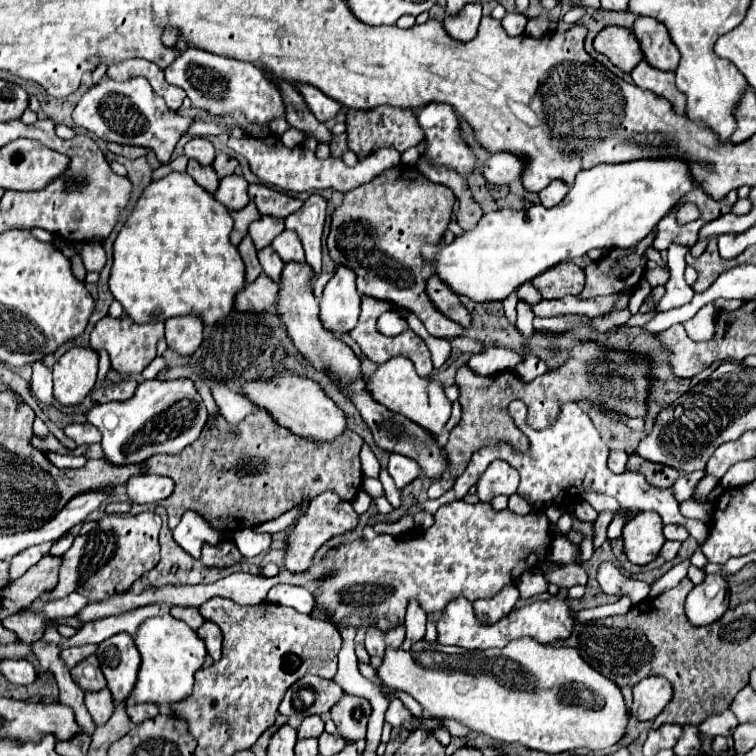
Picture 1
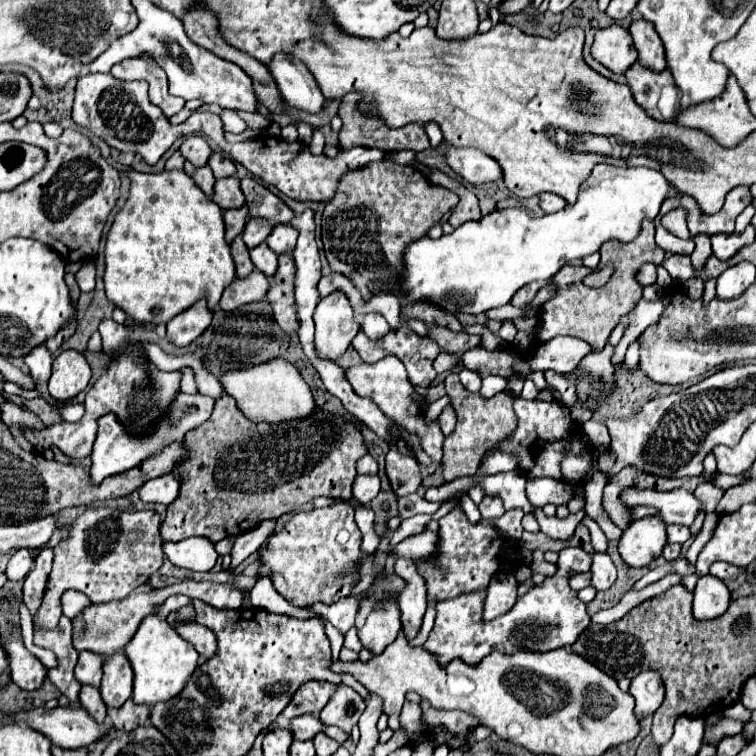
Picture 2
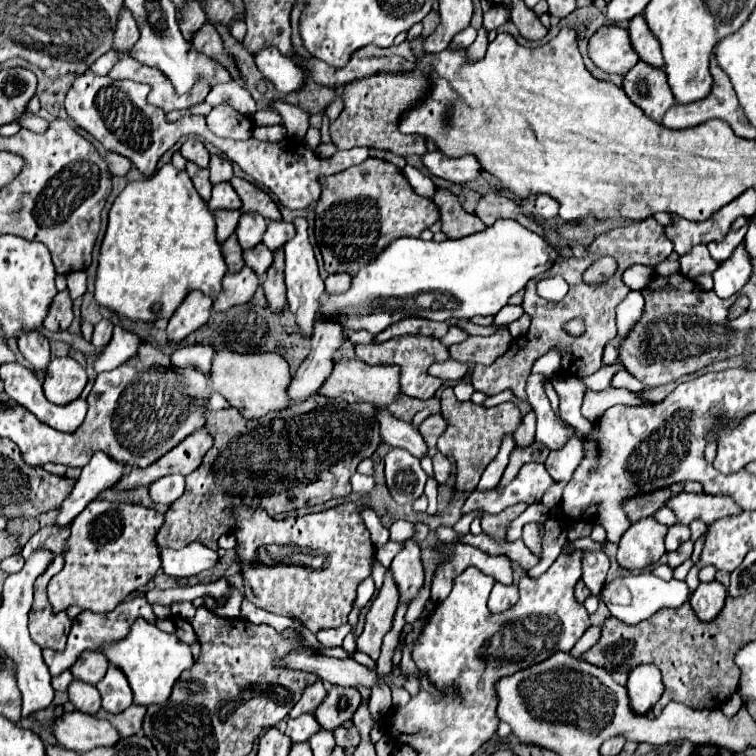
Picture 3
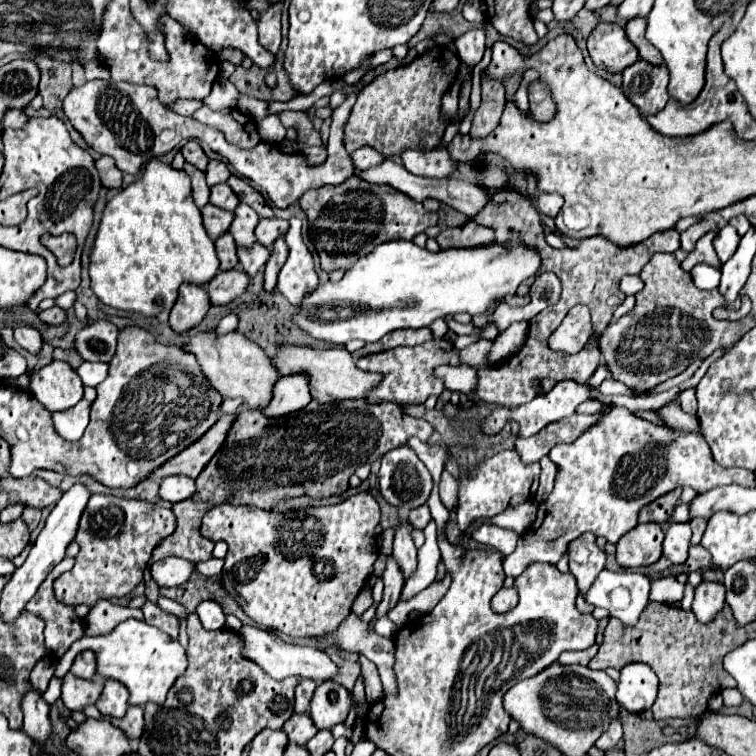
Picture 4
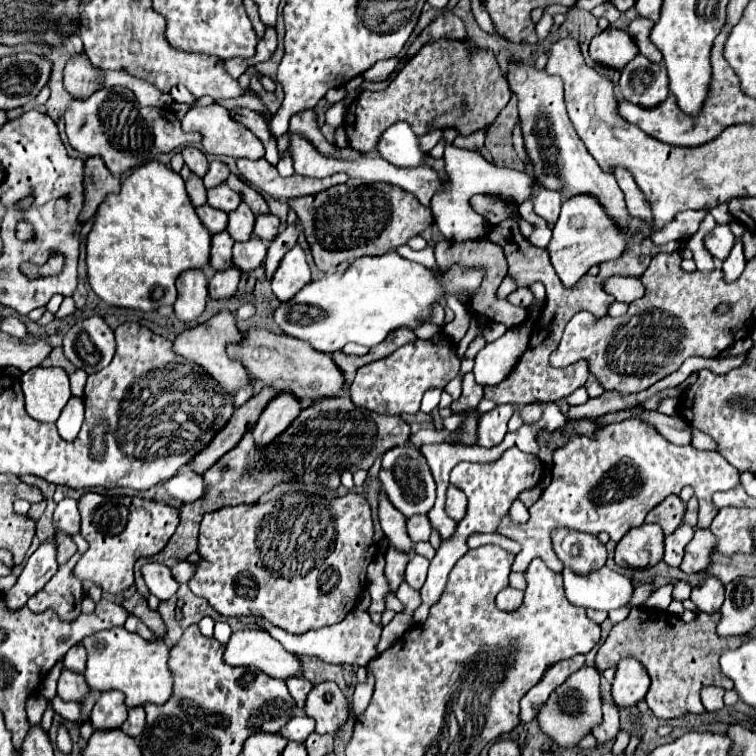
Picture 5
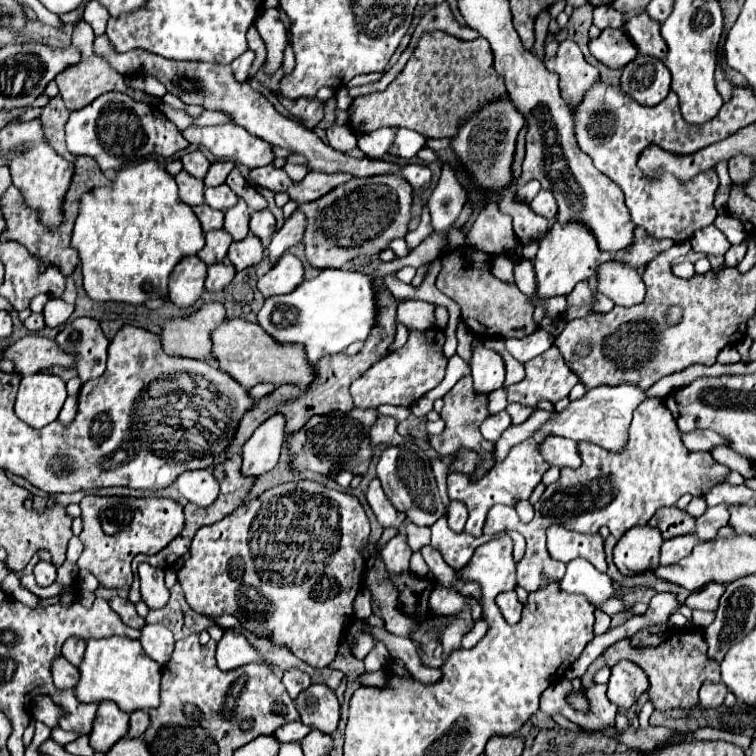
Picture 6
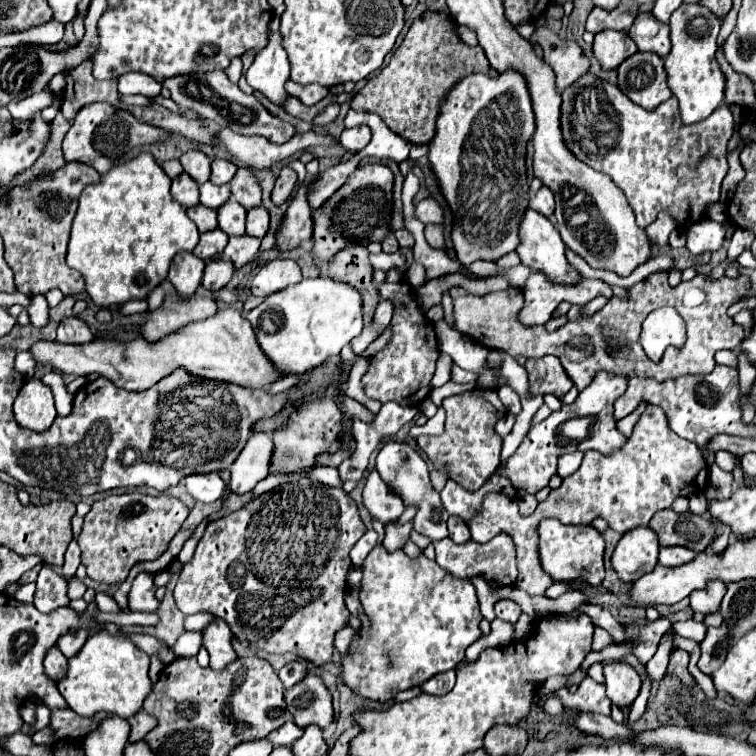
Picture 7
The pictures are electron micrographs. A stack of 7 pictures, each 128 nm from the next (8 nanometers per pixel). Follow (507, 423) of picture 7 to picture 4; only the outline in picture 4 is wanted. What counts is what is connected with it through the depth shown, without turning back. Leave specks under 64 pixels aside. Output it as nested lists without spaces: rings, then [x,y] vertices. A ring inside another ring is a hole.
[[[562,380],[558,382],[546,396],[536,396],[532,402],[524,404],[524,406],[516,406],[516,408],[506,408],[506,406],[500,406],[496,408],[482,424],[482,432],[484,434],[496,434],[500,432],[500,428],[504,426],[506,420],[516,420],[520,424],[520,436],[522,438],[528,438],[528,436],[534,436],[538,434],[546,424],[550,422],[556,422],[560,418],[568,418],[576,412],[576,406],[588,399],[588,396],[592,394],[594,390],[590,388],[590,384],[578,384],[574,380]]]

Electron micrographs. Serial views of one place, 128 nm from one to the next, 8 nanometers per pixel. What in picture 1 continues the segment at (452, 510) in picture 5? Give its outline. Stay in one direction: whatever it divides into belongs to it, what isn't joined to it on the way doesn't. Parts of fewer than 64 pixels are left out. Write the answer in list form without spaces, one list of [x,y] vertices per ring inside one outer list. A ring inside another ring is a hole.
[[[394,356],[386,364],[378,366],[378,370],[368,378],[368,390],[372,392],[376,402],[384,404],[392,412],[404,414],[406,418],[410,418],[412,422],[420,424],[422,428],[436,436],[440,434],[452,412],[452,402],[446,398],[444,386],[440,382],[418,376],[412,360],[404,356]]]

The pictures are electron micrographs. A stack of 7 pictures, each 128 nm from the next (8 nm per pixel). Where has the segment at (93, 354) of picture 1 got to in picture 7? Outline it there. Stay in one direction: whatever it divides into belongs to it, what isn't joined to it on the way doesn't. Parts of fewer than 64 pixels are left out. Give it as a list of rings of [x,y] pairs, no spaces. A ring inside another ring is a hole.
[[[30,378],[22,388],[14,402],[16,422],[28,430],[48,430],[56,418],[54,394],[52,388],[42,380]]]

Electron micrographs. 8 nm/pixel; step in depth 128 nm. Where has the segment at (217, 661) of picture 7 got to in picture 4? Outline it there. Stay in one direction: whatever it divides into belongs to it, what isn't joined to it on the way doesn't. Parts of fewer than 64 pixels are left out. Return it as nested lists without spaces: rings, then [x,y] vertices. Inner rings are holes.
[[[242,626],[240,636],[244,636],[244,642],[246,642],[244,656],[254,660],[260,668],[264,668],[266,674],[270,674],[276,680],[282,680],[282,678],[288,678],[288,676],[300,676],[300,678],[326,682],[326,680],[334,680],[338,676],[340,668],[330,660],[330,656],[324,650],[278,642],[272,636],[268,636],[268,632],[264,632],[262,628],[256,628],[256,626]]]

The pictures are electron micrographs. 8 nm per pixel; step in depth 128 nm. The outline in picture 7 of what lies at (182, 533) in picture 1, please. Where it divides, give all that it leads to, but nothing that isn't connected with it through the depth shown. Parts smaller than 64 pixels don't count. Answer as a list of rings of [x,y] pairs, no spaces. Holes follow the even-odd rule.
[[[140,572],[132,584],[132,590],[128,594],[128,606],[130,610],[138,612],[156,612],[160,606],[160,600],[154,596],[156,584],[154,576],[148,572]]]

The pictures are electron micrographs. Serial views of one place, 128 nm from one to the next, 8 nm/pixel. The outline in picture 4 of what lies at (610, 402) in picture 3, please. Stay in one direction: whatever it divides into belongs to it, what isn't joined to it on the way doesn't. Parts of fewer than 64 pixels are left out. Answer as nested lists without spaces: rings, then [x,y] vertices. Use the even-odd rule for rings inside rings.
[[[586,400],[584,404],[580,404],[580,408],[577,408],[576,412],[579,414],[598,414],[600,410],[604,410],[604,402],[600,400]],[[678,400],[668,402],[668,404],[664,404],[664,408],[658,408],[658,410],[654,410],[654,412],[656,412],[660,418],[664,418],[664,422],[672,424],[674,428],[698,432],[698,422],[696,422],[696,418],[690,418],[688,414],[684,414],[682,408],[680,408],[680,404],[678,404]]]

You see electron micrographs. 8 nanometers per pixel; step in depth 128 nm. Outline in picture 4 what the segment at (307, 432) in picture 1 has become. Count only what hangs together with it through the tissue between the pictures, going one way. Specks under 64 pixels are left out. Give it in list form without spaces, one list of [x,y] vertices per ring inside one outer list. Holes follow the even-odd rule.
[[[214,330],[196,334],[186,350],[198,358],[198,364],[212,388],[222,394],[222,398],[242,398],[250,410],[262,410],[272,400],[274,384],[280,380],[280,372],[276,370],[272,358],[254,342],[250,342],[240,332],[230,332],[220,338],[214,336]]]

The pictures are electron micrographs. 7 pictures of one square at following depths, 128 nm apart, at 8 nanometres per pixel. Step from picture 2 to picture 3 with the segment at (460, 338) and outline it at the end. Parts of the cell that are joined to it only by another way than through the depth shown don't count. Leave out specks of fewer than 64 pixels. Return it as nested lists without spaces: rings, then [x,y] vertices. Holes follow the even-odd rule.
[[[500,330],[492,336],[470,336],[468,340],[450,346],[450,358],[458,362],[472,364],[492,364],[500,352],[508,350],[512,336],[508,330]]]

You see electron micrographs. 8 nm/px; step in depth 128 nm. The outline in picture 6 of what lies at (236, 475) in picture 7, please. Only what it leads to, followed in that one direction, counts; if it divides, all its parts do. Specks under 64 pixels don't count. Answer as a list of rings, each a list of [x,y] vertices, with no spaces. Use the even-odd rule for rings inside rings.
[[[282,414],[270,416],[262,422],[242,448],[242,472],[246,476],[260,476],[278,464],[282,442],[286,436],[286,418]]]

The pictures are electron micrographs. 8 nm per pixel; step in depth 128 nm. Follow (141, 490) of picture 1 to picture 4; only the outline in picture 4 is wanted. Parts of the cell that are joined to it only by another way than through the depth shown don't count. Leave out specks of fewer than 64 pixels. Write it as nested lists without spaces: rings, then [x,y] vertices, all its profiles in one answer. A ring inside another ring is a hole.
[[[168,476],[162,480],[160,484],[160,498],[168,500],[168,502],[180,502],[188,496],[192,496],[194,492],[194,480],[186,478],[186,476]]]

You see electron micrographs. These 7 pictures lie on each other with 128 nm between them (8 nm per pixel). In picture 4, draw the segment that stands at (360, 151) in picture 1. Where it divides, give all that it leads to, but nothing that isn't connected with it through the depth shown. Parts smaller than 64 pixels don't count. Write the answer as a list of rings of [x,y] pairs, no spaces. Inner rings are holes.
[[[440,46],[432,52],[416,56],[402,68],[376,76],[360,90],[350,118],[344,124],[346,152],[352,154],[360,146],[372,146],[382,156],[402,154],[404,150],[432,150],[440,142],[446,128],[446,124],[440,120],[440,100],[456,78],[458,64],[460,58],[448,50],[446,74],[446,48]]]

